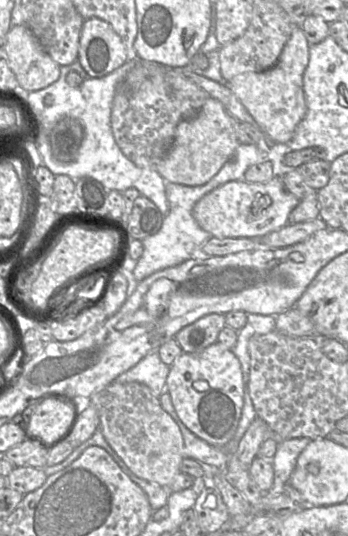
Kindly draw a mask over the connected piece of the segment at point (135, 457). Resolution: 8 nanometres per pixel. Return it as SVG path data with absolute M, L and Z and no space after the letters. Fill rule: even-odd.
M113 382L92 394L89 402L98 411L104 438L127 467L138 477L168 488L180 472L184 440L177 423L162 408L159 397L142 383Z

